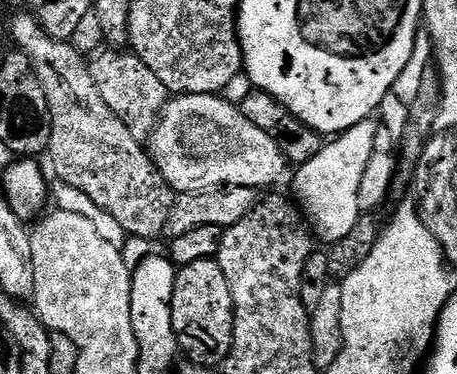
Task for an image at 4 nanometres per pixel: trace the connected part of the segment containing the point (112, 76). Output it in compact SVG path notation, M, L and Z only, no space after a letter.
M102 50L89 61L92 82L96 82L96 90L100 90L100 98L108 102L108 110L132 130L137 140L145 141L154 131L159 116L166 106L168 93L164 82L140 62L138 55L133 50Z

